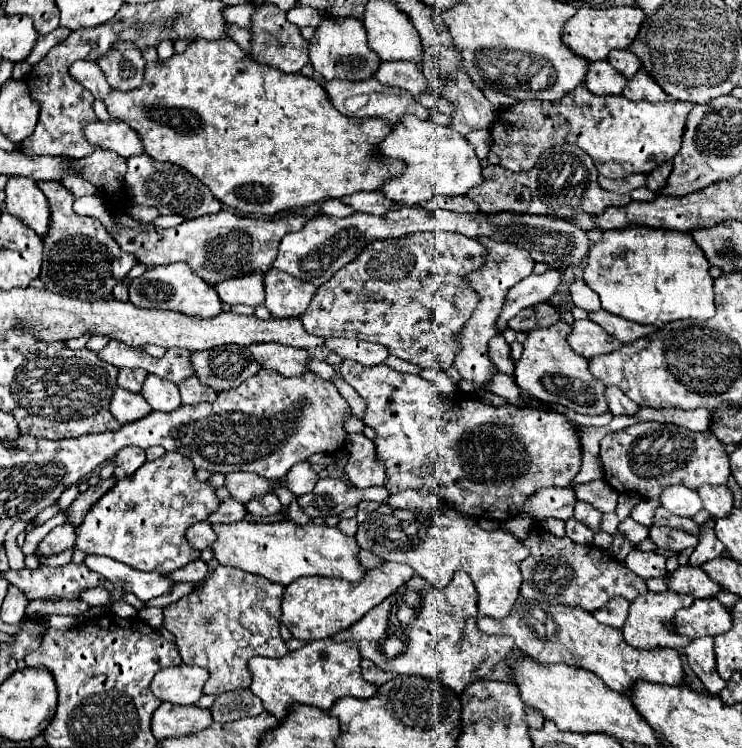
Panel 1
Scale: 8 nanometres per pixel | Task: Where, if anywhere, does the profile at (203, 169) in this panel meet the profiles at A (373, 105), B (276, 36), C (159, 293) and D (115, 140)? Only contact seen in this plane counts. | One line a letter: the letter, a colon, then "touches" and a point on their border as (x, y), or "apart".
A: touches (347, 114)
B: touches (271, 66)
C: apart
D: touches (134, 130)

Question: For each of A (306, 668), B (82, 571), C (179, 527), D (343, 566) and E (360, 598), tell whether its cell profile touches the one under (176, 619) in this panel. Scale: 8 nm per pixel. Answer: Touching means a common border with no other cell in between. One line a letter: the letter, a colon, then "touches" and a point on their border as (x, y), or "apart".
A: touches (262, 655)
B: apart
C: apart
D: touches (253, 574)
E: touches (281, 604)

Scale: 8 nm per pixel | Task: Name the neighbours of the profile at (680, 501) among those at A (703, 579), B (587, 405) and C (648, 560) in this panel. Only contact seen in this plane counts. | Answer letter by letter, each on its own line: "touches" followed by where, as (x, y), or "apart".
A: apart
B: apart
C: apart

